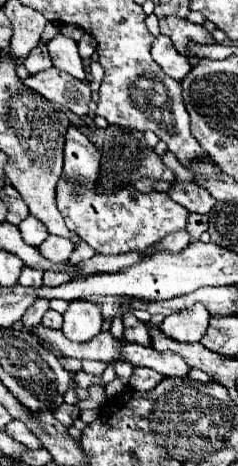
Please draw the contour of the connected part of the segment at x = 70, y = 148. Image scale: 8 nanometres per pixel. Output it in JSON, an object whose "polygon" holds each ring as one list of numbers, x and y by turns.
{"polygon":[[74,126,66,132,64,144,64,172,58,182,56,200,68,230,76,232,86,240,98,254,124,254,130,250,146,250,154,242,162,240,166,234,186,228,188,210,176,204,168,194,152,192,142,194,134,188,120,192,98,192,94,186,98,182,100,152,98,148]]}

